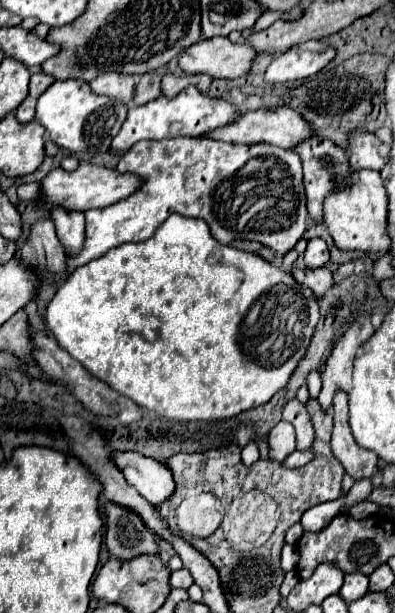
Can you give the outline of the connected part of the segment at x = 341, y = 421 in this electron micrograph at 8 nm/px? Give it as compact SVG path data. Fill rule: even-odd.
M337 392L333 398L333 438L331 438L331 450L333 456L343 466L345 474L349 474L355 482L363 478L375 478L379 474L379 458L377 454L371 454L369 450L363 450L357 446L351 428L349 428L349 404L347 394Z

